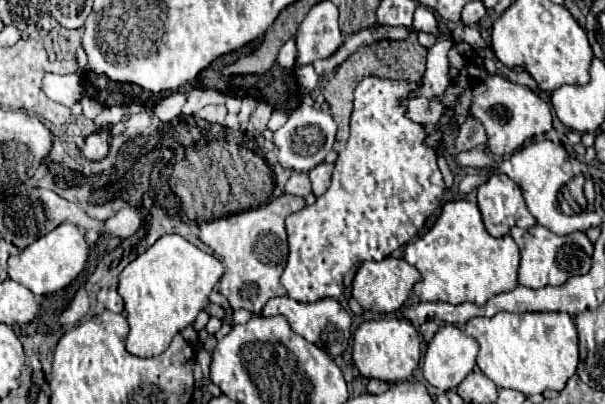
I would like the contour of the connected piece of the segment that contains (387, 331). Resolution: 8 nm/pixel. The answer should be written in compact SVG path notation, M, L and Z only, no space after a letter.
M396 316L364 321L352 337L352 359L366 379L380 379L388 383L406 381L420 361L418 331L410 321L398 319Z

